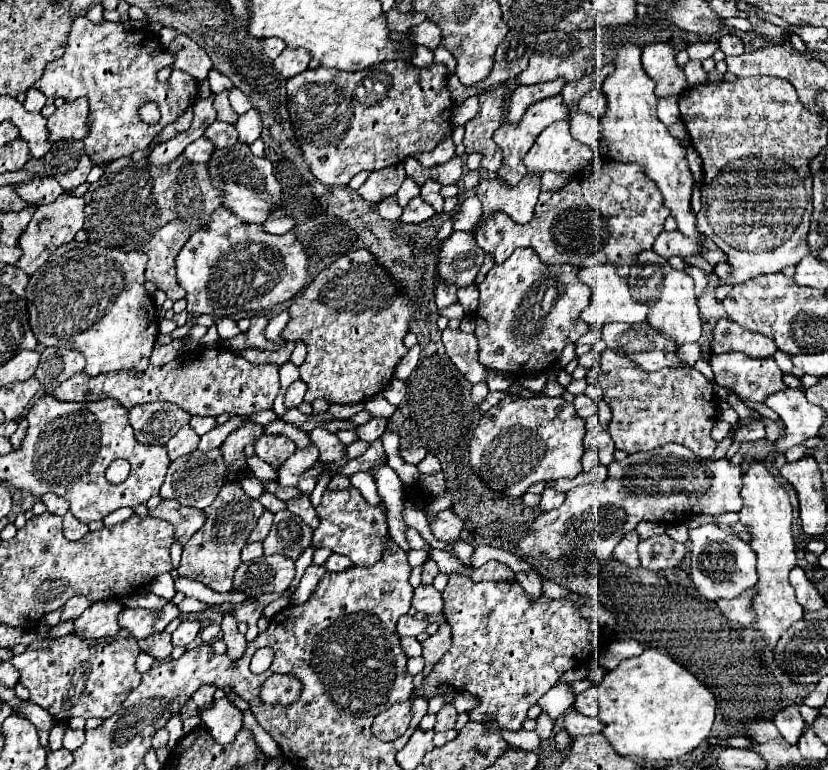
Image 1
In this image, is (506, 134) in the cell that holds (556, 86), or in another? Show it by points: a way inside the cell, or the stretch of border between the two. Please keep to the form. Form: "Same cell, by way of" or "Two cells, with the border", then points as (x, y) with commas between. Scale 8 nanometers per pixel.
Two cells, with the border (507, 121), (511, 123), (519, 122), (524, 112), (534, 102), (561, 94)

